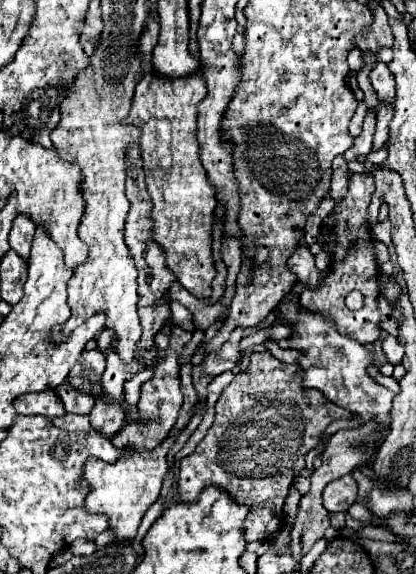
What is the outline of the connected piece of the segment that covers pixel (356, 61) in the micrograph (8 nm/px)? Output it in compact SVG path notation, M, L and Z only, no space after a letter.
M356 47L356 49L352 49L347 56L348 65L350 65L350 71L352 73L360 73L362 71L362 67L364 67L364 59L362 59L362 51Z

